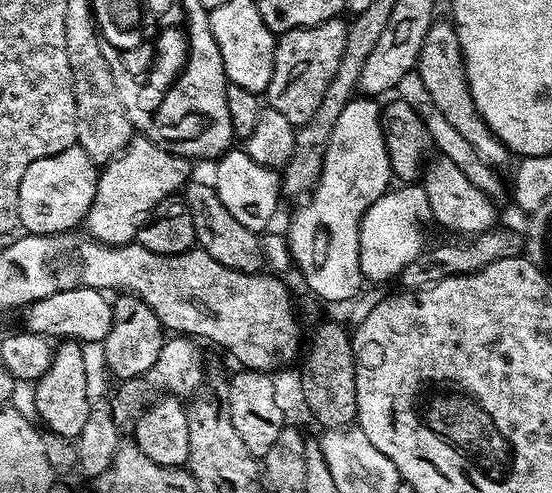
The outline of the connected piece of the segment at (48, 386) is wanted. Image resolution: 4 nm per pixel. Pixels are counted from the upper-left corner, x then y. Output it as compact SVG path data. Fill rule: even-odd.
M66 338L59 344L62 345L54 348L54 357L48 370L33 385L34 408L38 411L37 419L43 425L46 423L54 432L63 432L66 435L63 437L77 438L88 419L92 401L90 380L86 377L86 356L82 353L83 345L79 341Z

